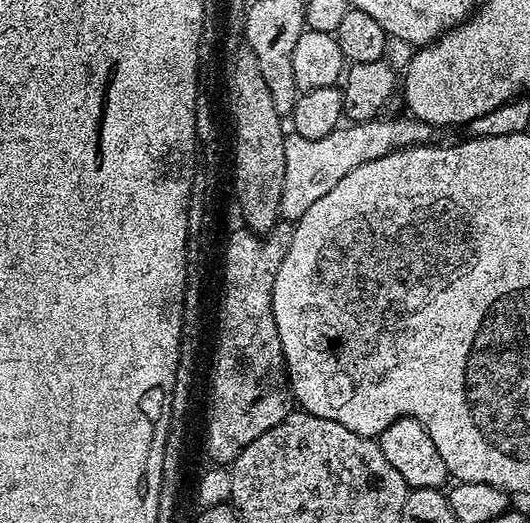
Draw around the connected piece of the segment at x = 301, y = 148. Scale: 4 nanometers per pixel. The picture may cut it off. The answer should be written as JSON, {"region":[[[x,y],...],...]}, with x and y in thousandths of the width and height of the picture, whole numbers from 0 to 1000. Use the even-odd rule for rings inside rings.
{"region":[[[777,220],[723,229],[709,226],[692,233],[636,243],[604,268],[581,268],[557,254],[543,254],[536,272],[536,356],[528,377],[530,417],[542,424],[568,419],[587,392],[617,373],[655,331],[681,314],[719,304],[738,289],[772,279],[821,279],[860,266],[860,250],[845,241],[821,241],[791,231]]]}

